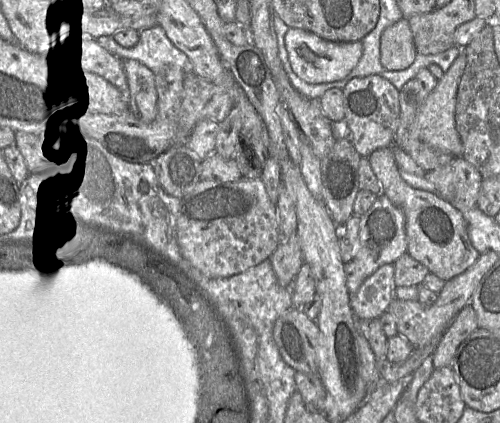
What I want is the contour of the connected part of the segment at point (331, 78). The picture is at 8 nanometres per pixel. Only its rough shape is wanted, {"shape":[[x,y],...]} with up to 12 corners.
{"shape":[[290,28],[293,72],[310,84],[343,80],[362,41],[334,42]]}

